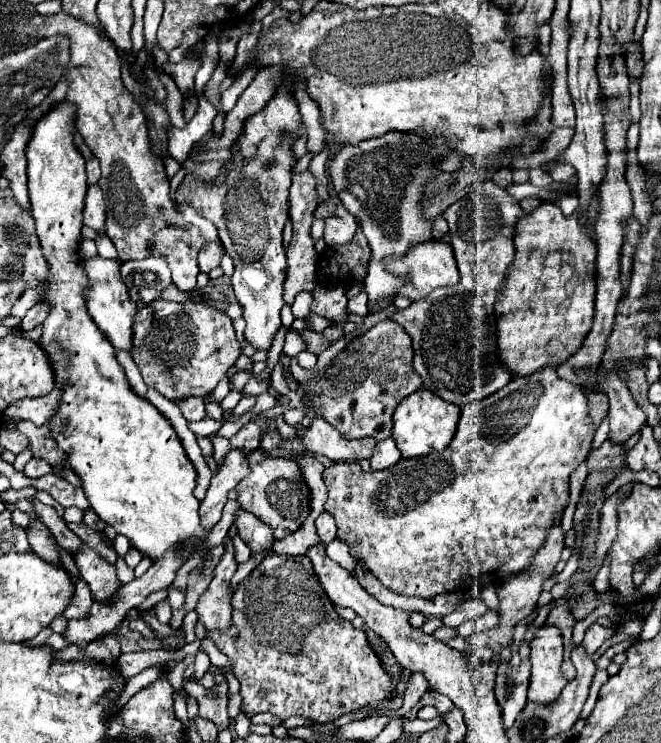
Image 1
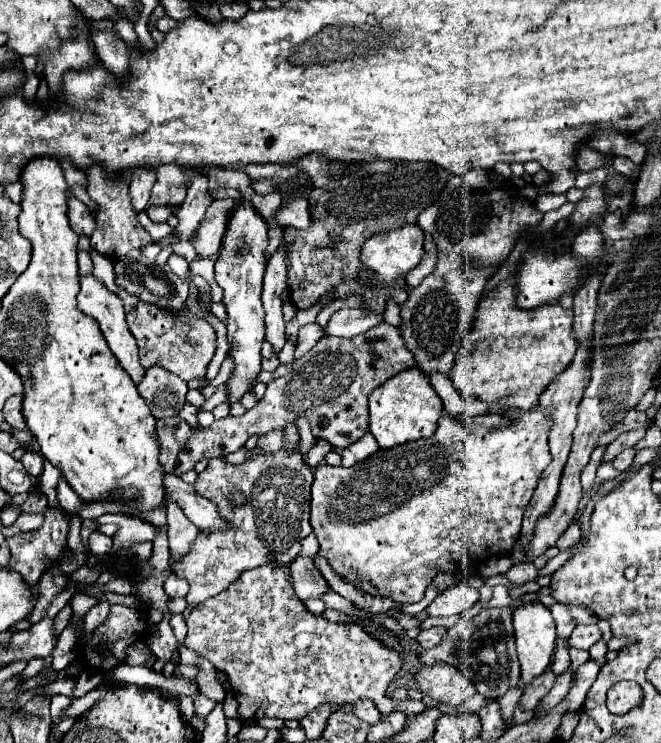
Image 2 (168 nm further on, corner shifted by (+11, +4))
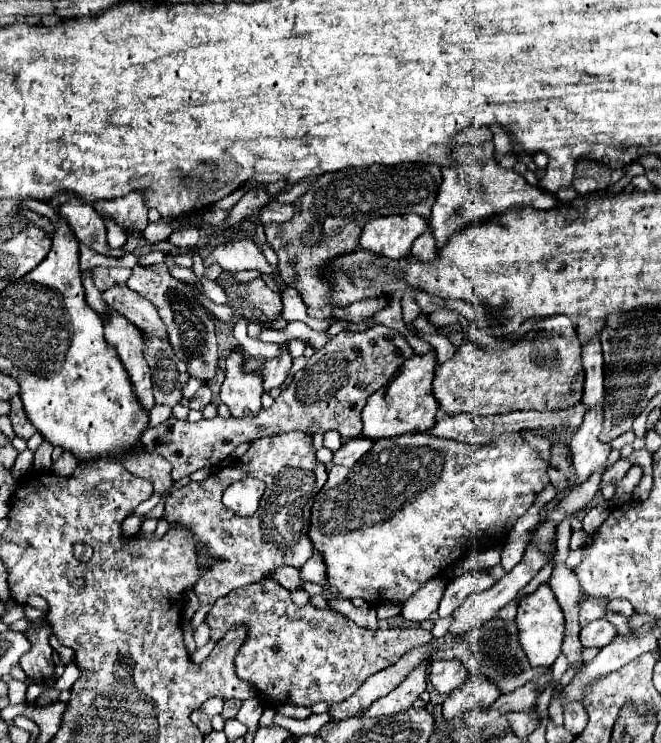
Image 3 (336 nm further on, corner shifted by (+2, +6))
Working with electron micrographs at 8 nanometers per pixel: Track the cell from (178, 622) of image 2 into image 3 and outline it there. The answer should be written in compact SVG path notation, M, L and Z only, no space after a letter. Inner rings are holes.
M293 431L293 433L275 435L275 437L261 437L261 439L251 443L249 451L235 465L223 467L223 469L211 473L211 477L207 477L201 483L191 481L185 487L175 489L173 495L169 495L167 501L165 501L167 521L171 525L185 523L185 527L189 531L193 531L195 537L207 545L209 557L211 557L209 569L203 573L203 577L193 587L193 591L201 599L201 605L215 603L219 597L225 597L233 589L245 587L249 583L257 583L265 577L265 573L271 573L273 569L277 569L281 565L301 567L313 555L313 547L309 545L307 529L309 529L309 521L311 521L311 505L313 505L315 495L319 493L319 489L323 487L325 481L327 481L327 467L315 459L315 449L313 449L311 437L305 435L305 433ZM245 477L259 477L267 483L265 495L261 499L261 507L251 517L241 517L241 515L233 513L221 501L223 491L231 483L241 481Z

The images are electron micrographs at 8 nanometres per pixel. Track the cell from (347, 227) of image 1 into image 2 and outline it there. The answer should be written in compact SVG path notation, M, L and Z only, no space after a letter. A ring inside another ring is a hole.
M306 197L288 201L274 217L274 225L288 225L296 229L308 229L312 225L312 209Z

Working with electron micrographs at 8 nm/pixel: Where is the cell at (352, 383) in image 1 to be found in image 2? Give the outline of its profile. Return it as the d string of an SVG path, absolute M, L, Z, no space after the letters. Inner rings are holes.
M386 321L372 327L370 331L362 333L362 335L352 337L352 339L324 335L302 359L298 359L294 363L294 369L288 375L270 381L264 399L258 401L256 407L246 411L242 417L228 415L224 419L216 419L210 427L206 427L202 431L192 431L190 425L178 415L170 417L170 419L160 419L156 423L156 433L160 439L160 463L164 463L166 473L184 475L184 473L192 471L200 459L226 457L228 453L242 449L244 443L248 441L248 437L264 435L264 433L274 431L274 429L284 429L296 417L308 417L314 437L328 441L332 447L344 449L344 447L356 443L360 439L360 435L368 433L368 425L370 425L370 421L368 421L368 397L372 395L372 391L376 387L380 387L380 383L386 383L388 379L392 379L394 375L398 375L400 371L406 371L410 367L416 367L416 363L412 361L412 353L404 347L404 341L400 339L398 329Z

